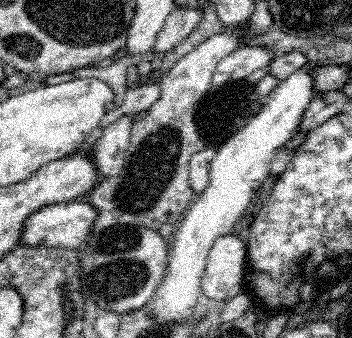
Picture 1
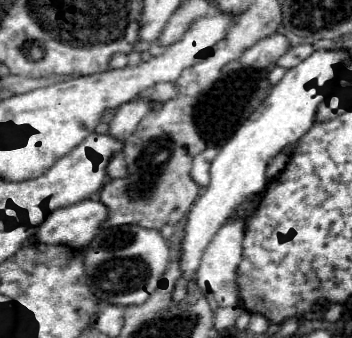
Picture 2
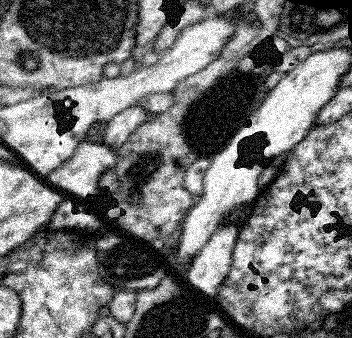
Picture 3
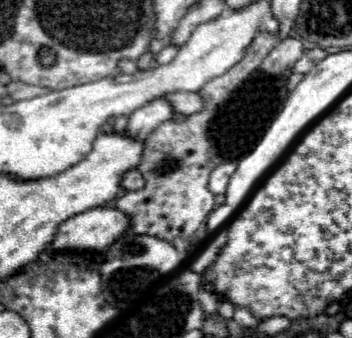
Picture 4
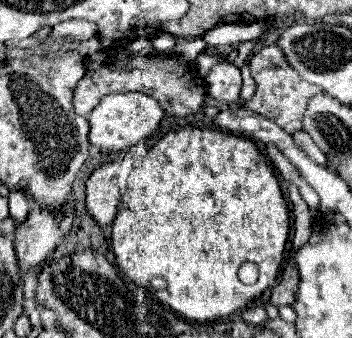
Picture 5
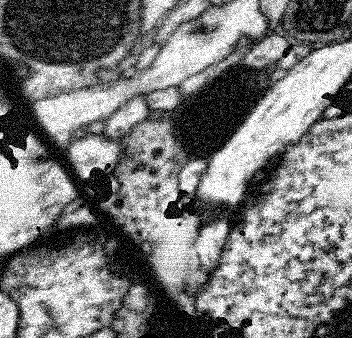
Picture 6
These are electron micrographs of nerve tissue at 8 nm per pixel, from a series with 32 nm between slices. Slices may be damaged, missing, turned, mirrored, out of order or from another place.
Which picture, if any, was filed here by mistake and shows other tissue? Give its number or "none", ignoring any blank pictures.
5

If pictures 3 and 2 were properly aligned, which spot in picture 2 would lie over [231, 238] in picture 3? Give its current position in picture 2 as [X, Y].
[239, 228]

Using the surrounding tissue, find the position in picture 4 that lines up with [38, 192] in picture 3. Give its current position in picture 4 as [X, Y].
[35, 211]

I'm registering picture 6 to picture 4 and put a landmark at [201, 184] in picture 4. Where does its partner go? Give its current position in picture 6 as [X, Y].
[170, 185]

